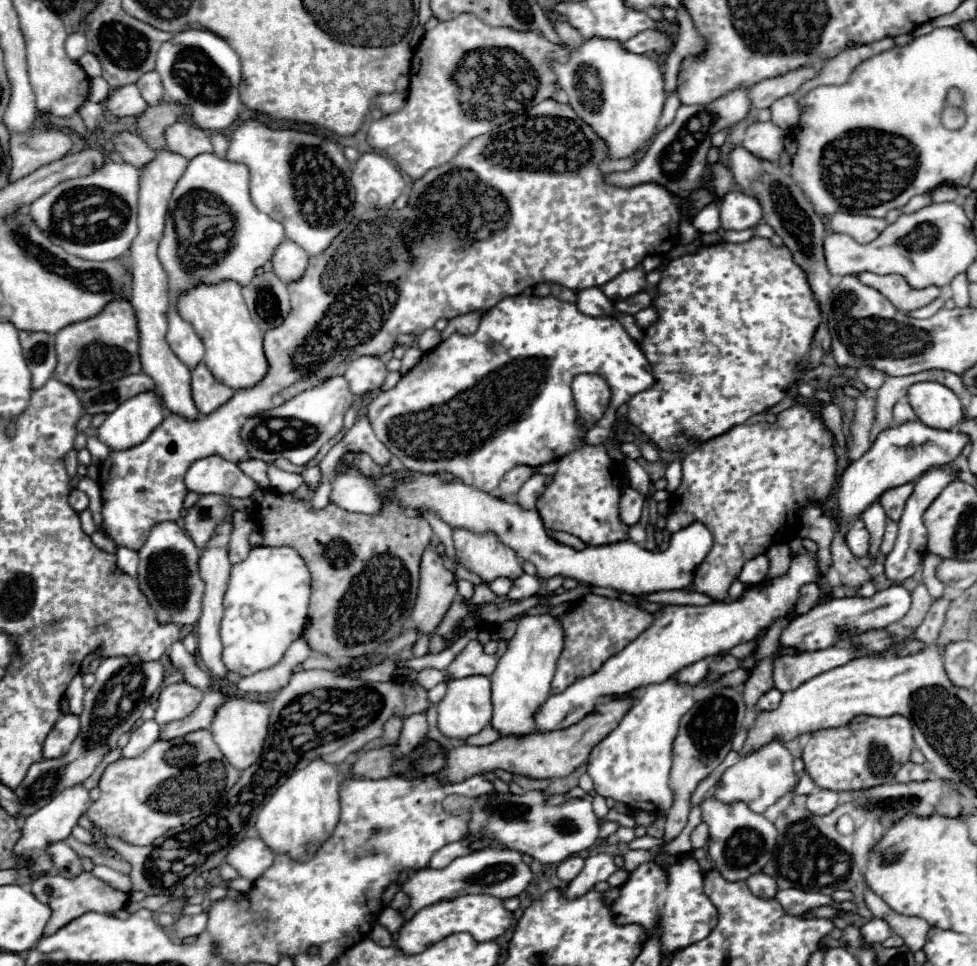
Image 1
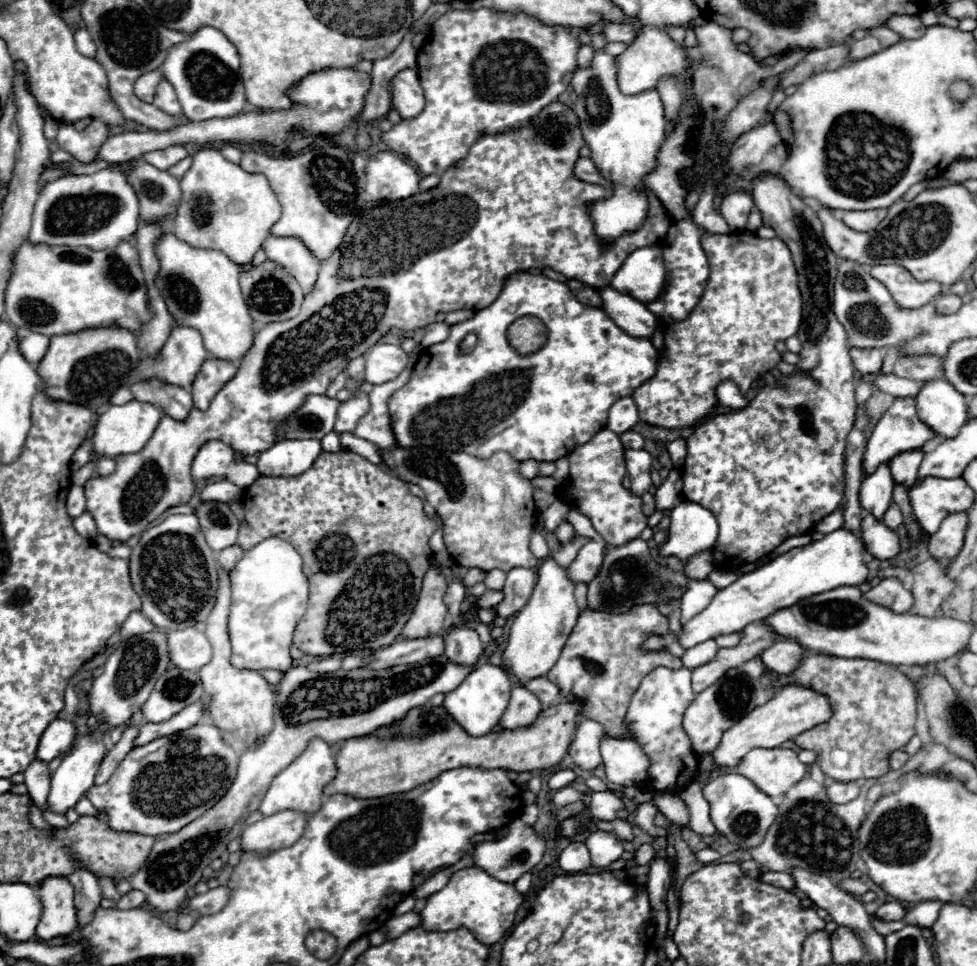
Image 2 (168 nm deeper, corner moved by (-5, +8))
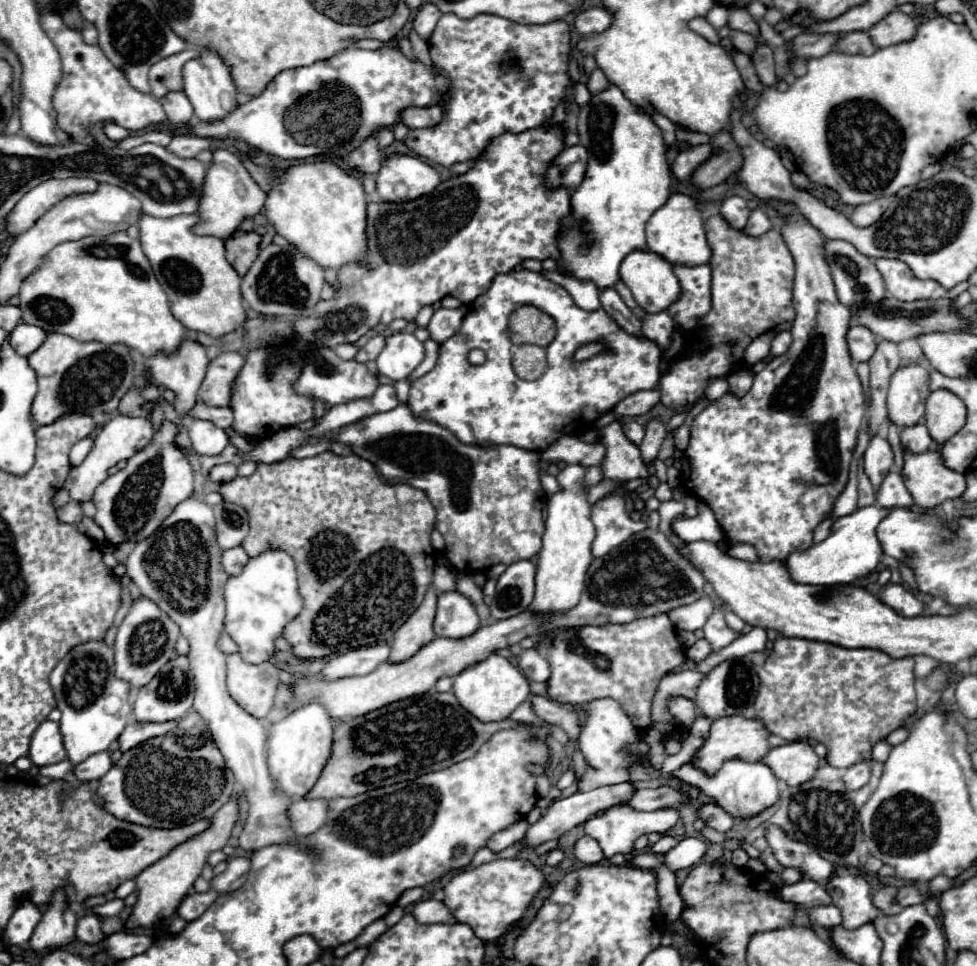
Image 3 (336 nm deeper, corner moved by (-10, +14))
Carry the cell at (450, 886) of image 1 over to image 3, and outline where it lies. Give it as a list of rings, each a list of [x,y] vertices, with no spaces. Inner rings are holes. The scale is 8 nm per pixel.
[[[623,782],[623,784],[603,786],[603,788],[597,788],[597,790],[591,790],[591,792],[577,792],[577,794],[573,794],[573,796],[569,796],[569,798],[559,798],[559,800],[555,800],[555,802],[547,808],[547,812],[541,816],[539,822],[529,824],[529,828],[527,828],[525,836],[523,836],[523,848],[535,848],[535,846],[547,842],[547,840],[557,840],[561,834],[565,834],[567,830],[571,830],[571,828],[577,826],[577,824],[583,824],[585,820],[589,820],[589,818],[591,818],[593,814],[597,814],[599,810],[607,810],[607,808],[611,808],[611,806],[615,806],[615,804],[621,804],[621,802],[629,800],[631,794],[633,794],[633,790],[635,790],[635,788],[631,786],[631,782]]]

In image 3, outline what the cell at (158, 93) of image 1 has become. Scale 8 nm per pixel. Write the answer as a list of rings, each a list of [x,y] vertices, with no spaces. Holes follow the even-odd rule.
[[[181,90],[169,92],[165,98],[159,100],[161,106],[165,108],[167,120],[171,120],[171,124],[187,124],[193,120],[193,106],[187,100],[187,96]]]

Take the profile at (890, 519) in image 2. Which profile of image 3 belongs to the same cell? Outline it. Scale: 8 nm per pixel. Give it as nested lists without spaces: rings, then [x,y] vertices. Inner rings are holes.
[[[891,472],[885,476],[877,492],[877,502],[881,508],[909,508],[913,504],[913,498],[907,492],[901,474]]]

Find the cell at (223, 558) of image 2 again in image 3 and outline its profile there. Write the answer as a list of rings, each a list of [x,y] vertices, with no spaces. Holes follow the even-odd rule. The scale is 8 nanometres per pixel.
[[[237,546],[237,548],[229,548],[229,550],[223,552],[221,564],[225,566],[225,572],[229,576],[235,576],[235,574],[239,574],[243,570],[247,560],[249,560],[249,556],[245,554],[245,550],[241,546]]]

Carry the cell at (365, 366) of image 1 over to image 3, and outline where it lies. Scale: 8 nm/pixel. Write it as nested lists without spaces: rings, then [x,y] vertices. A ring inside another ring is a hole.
[[[395,332],[387,336],[385,348],[375,360],[377,372],[391,380],[405,380],[423,360],[423,354],[423,344],[413,334]]]

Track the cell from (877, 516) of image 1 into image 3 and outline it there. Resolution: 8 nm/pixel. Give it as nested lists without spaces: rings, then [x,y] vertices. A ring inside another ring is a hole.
[[[875,436],[865,450],[865,474],[869,476],[875,490],[881,488],[885,474],[893,470],[893,450],[887,440]]]

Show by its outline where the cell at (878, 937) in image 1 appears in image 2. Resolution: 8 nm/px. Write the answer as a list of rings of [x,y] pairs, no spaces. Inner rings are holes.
[[[888,900],[876,910],[876,916],[880,916],[882,920],[904,920],[904,914],[906,914],[906,908],[898,900]]]

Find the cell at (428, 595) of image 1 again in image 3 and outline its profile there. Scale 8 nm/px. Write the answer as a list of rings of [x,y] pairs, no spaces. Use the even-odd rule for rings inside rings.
[[[429,588],[421,606],[409,616],[409,620],[395,632],[391,642],[391,656],[389,662],[403,662],[411,658],[417,650],[429,644],[433,634],[433,618],[437,614],[437,590]]]

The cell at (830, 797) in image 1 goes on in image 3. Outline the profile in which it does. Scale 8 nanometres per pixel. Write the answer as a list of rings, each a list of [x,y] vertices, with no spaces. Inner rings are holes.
[[[859,762],[851,768],[845,770],[843,774],[843,782],[847,786],[847,790],[859,790],[861,786],[865,786],[871,778],[871,764],[869,762]]]

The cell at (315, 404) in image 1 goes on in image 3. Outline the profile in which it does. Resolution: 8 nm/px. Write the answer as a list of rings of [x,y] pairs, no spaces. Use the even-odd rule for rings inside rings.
[[[375,336],[375,338],[371,338],[371,340],[363,346],[363,350],[365,350],[365,354],[369,356],[369,360],[375,360],[377,354],[383,350],[383,346],[385,346],[385,336]]]

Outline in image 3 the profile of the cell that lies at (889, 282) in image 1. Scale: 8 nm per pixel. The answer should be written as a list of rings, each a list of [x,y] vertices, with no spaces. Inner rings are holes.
[[[879,258],[879,260],[875,260],[875,264],[885,280],[887,292],[891,296],[895,296],[897,300],[905,300],[905,302],[929,300],[929,298],[930,300],[945,300],[941,298],[941,294],[946,289],[943,286],[939,287],[939,282],[915,278],[915,274],[909,270],[909,266],[905,262]]]

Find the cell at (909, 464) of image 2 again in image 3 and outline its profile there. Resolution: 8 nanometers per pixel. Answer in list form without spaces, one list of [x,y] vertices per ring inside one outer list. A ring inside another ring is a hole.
[[[921,422],[921,424],[901,430],[901,444],[905,450],[913,450],[913,454],[923,454],[925,450],[931,448],[933,438],[929,436],[925,424]]]

